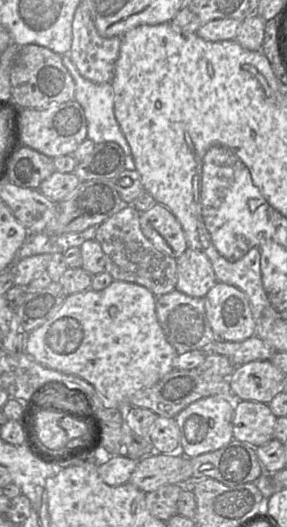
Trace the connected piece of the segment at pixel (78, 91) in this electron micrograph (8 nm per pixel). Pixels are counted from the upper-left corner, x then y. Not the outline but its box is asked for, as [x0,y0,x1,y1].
[61,52,136,169]

